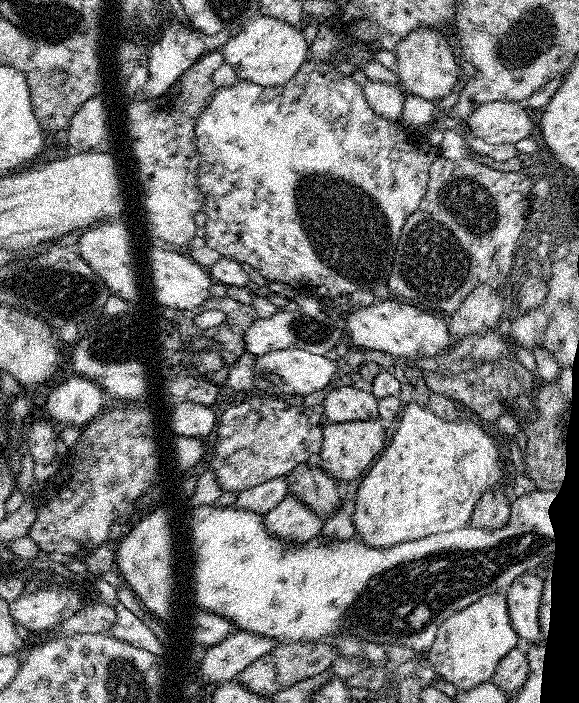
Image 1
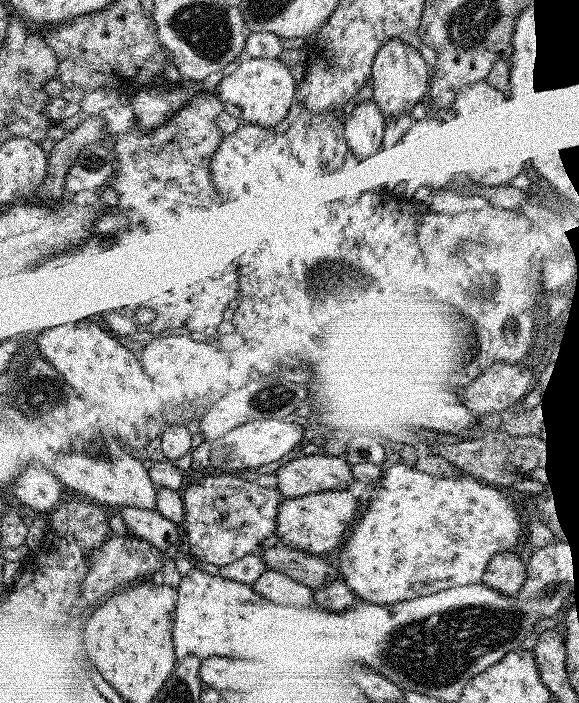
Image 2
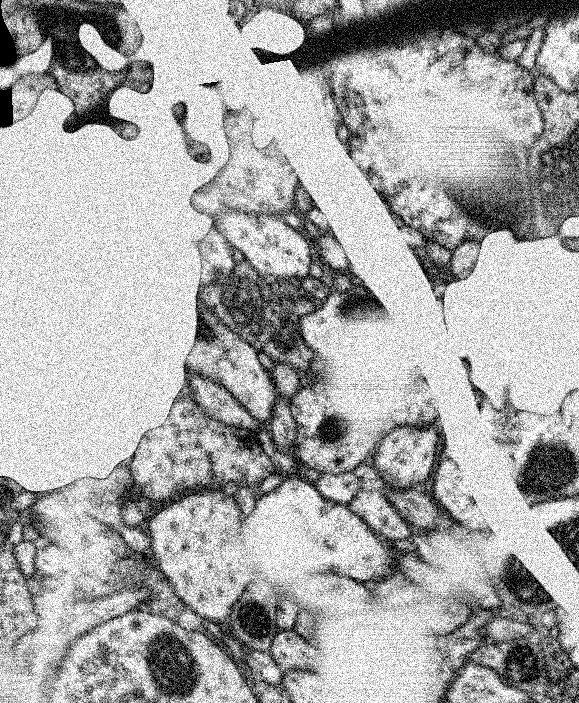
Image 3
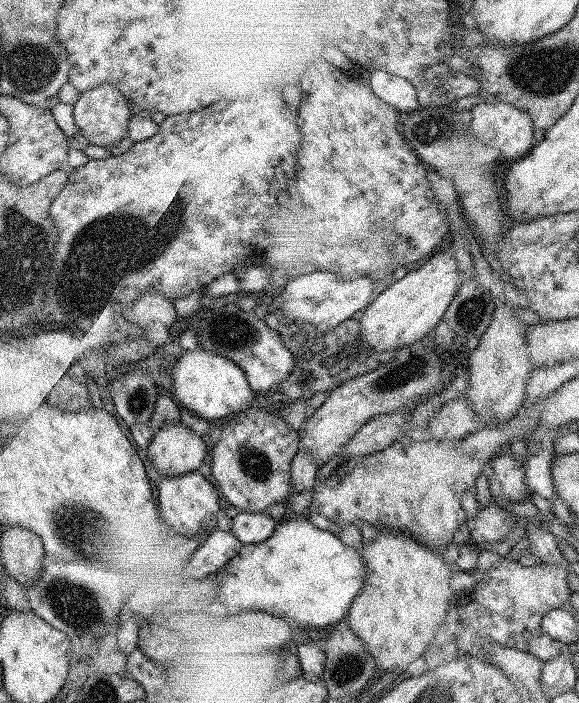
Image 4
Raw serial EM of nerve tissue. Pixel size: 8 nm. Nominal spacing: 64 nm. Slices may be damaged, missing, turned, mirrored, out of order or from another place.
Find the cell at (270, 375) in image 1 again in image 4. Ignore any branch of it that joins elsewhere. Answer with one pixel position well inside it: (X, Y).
(213, 388)

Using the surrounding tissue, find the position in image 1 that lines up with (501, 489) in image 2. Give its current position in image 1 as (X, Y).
(498, 430)

